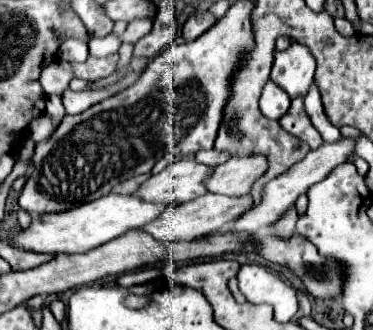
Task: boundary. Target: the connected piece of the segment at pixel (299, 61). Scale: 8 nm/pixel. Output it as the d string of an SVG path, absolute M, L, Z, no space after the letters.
M292 41L292 45L286 51L276 51L270 79L278 87L282 87L290 95L290 99L294 99L298 95L308 93L308 87L314 81L314 69L316 61L308 53L308 49Z

